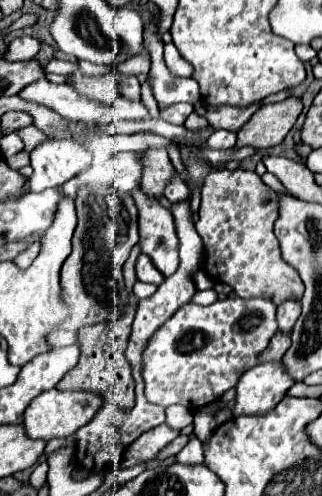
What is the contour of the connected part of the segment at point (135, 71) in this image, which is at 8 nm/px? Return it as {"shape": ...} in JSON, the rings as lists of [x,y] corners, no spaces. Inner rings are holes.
{"shape":[[[143,47],[140,55],[134,56],[122,62],[122,64],[117,65],[116,70],[124,74],[137,76],[141,73],[148,74],[150,64],[149,54],[145,47]],[[138,62],[140,62],[140,64],[138,64]]]}

